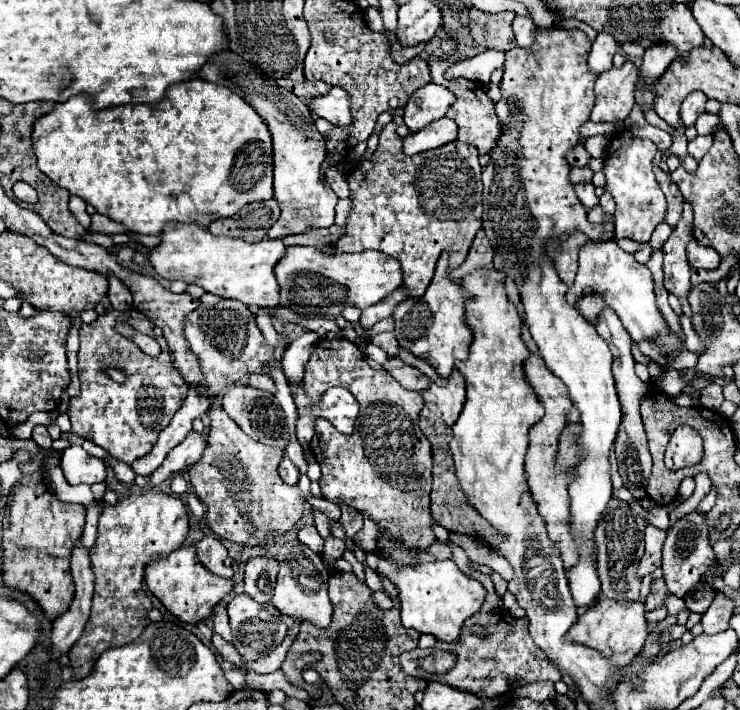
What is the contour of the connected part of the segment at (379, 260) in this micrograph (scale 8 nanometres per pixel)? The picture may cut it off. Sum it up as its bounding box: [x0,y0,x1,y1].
[274,246,402,320]

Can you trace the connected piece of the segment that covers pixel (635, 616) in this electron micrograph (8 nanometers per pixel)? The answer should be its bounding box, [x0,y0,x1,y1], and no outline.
[568,598,648,664]

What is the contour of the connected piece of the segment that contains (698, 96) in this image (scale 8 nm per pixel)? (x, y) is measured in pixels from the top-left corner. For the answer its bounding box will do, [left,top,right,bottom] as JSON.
[680,92,706,126]

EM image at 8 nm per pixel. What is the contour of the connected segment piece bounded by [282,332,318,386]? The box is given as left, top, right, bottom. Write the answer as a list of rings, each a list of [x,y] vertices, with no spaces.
[[[304,332],[300,338],[296,338],[284,352],[282,368],[286,378],[290,380],[290,386],[298,386],[304,378],[304,368],[310,358],[310,352],[314,350],[314,344],[318,340],[316,332]]]

